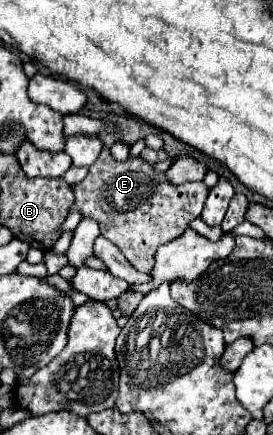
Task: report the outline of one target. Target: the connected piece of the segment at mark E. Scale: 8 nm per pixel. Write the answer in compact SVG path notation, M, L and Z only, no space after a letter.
M103 148L85 180L75 184L73 190L77 198L73 208L81 210L83 216L95 218L101 226L101 234L123 252L131 266L145 274L153 268L157 248L181 236L189 228L189 222L201 216L203 204L209 196L205 182L175 186L165 172L155 172L155 168L143 158L129 156L125 162L117 162L109 148Z

